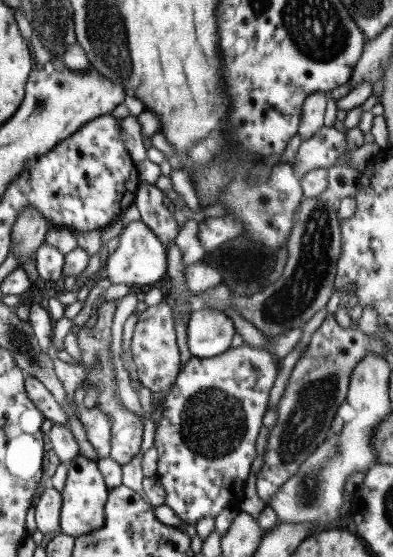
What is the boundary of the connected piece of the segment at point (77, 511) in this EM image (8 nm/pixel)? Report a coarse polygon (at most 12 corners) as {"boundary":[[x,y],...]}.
{"boundary":[[65,463],[59,527],[74,537],[100,528],[108,487],[97,463]]}

